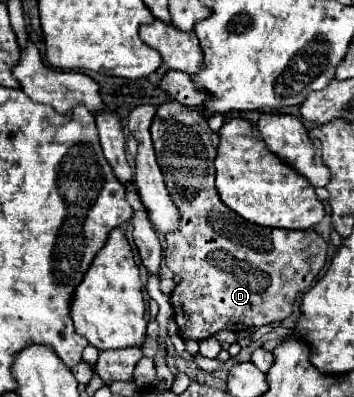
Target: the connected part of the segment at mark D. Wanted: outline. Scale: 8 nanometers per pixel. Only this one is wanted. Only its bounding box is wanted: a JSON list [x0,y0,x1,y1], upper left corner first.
[151,99,327,341]

